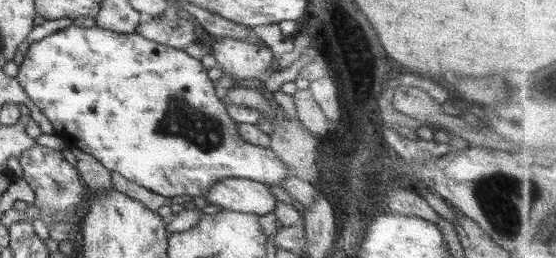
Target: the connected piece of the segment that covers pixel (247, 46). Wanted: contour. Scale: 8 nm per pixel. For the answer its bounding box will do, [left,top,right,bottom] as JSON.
[212,38,275,84]

